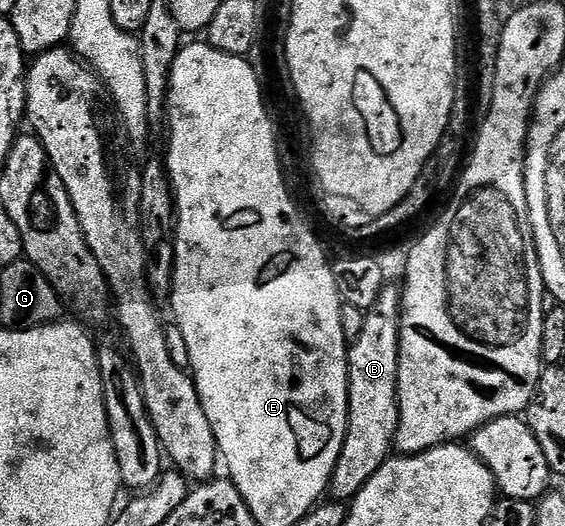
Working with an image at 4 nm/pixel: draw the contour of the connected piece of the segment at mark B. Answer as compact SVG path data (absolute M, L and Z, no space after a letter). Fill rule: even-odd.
M385 285L378 300L364 315L362 336L351 343L348 352L348 431L338 456L338 464L332 473L330 494L336 500L351 500L361 488L384 467L394 450L396 429L400 423L398 400L398 368L400 367L400 316L402 313L402 290L399 285Z

